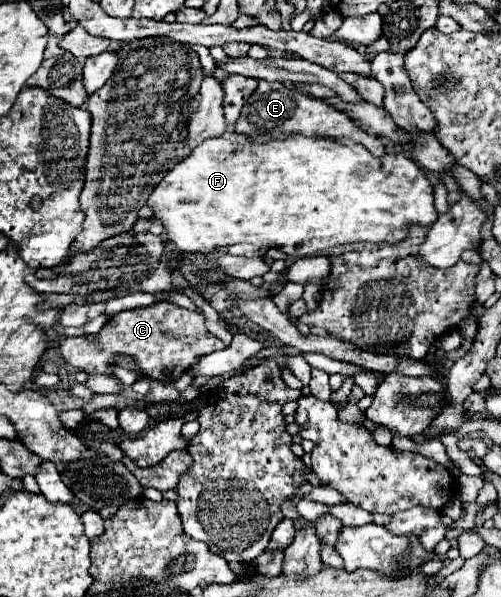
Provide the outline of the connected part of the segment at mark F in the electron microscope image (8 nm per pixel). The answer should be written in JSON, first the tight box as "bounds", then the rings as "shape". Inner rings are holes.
{"bounds":[146,131,438,257],"shape":[[[226,131],[222,137],[212,137],[206,139],[204,143],[200,143],[186,159],[182,159],[150,193],[146,205],[154,211],[152,219],[160,221],[164,225],[164,231],[168,235],[168,239],[180,247],[180,251],[184,253],[212,253],[212,251],[224,251],[226,247],[234,245],[234,243],[252,243],[252,245],[268,245],[268,247],[276,247],[280,251],[284,251],[290,257],[314,257],[320,255],[322,251],[336,247],[336,245],[346,245],[346,243],[354,243],[354,241],[372,241],[372,243],[396,243],[400,239],[406,237],[406,229],[412,223],[418,225],[432,225],[438,217],[436,209],[434,209],[434,197],[432,197],[432,185],[426,179],[424,171],[408,157],[404,155],[382,155],[382,157],[374,157],[366,147],[362,147],[360,143],[354,143],[352,139],[326,139],[326,137],[302,137],[302,135],[294,135],[294,137],[286,137],[282,141],[270,141],[270,143],[256,143],[250,137],[236,133],[236,131]]]}

